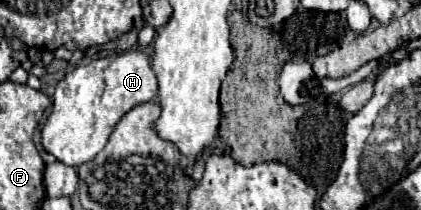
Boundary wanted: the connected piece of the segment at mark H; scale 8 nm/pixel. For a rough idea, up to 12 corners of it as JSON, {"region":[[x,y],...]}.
{"region":[[131,49],[75,67],[55,87],[43,147],[91,161],[117,121],[155,101]]}

